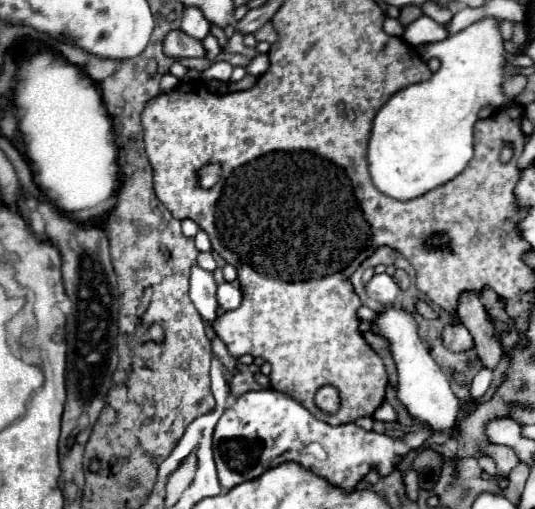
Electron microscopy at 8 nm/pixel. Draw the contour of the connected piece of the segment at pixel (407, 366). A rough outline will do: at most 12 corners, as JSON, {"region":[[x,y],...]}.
{"region":[[397,307],[375,319],[397,363],[397,397],[417,425],[455,433],[459,399]]}

